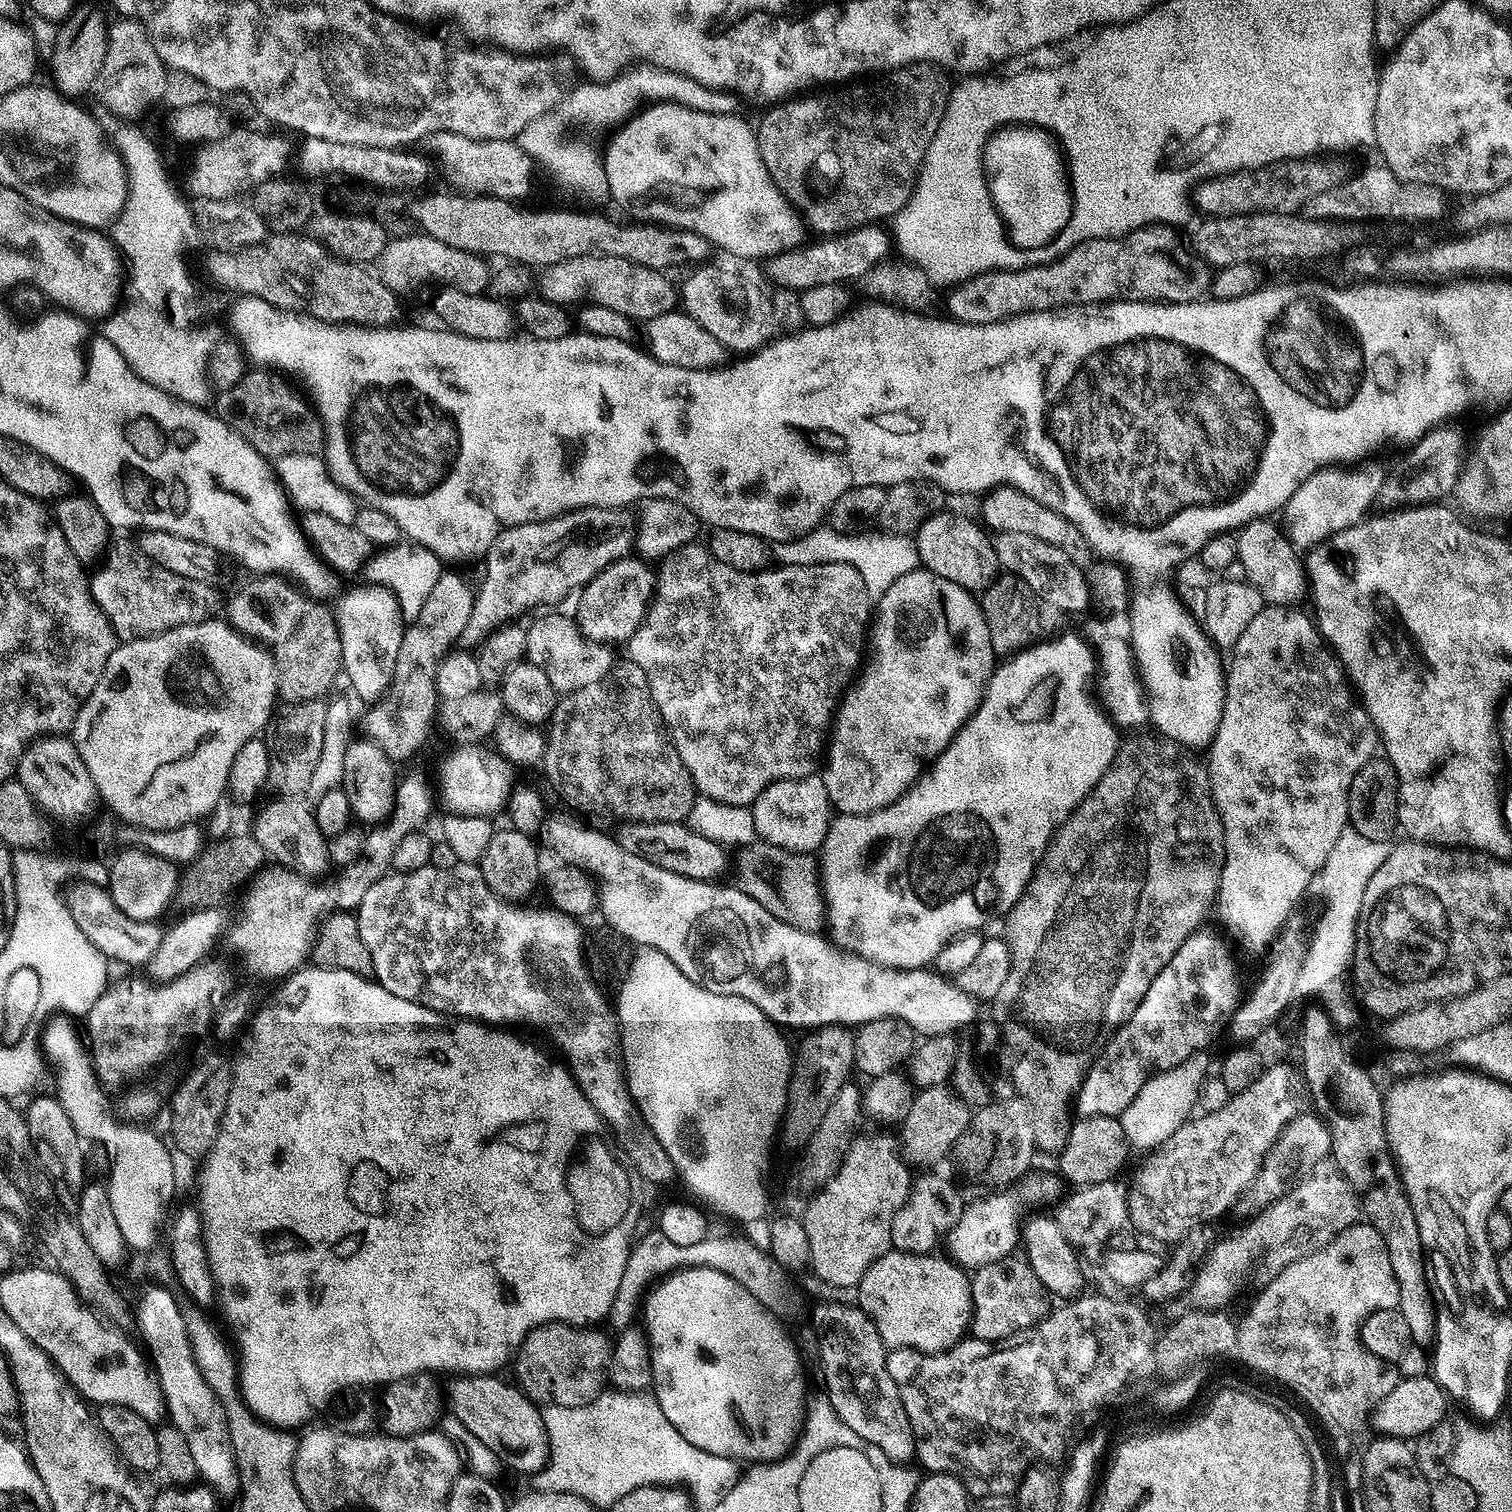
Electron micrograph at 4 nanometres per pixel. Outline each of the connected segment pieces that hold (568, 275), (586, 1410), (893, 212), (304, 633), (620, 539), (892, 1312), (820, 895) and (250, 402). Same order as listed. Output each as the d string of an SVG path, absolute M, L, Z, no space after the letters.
M583 256L558 262L543 269L538 276L538 292L551 304L580 306L597 304L606 310L618 310L629 322L643 322L658 318L658 314L677 311L678 288L662 272L626 262L624 258L609 256Z
M605 1390L586 1406L549 1405L542 1415L548 1435L546 1477L552 1483L549 1485L562 1485L566 1494L574 1494L598 1510L606 1510L618 1498L626 1498L630 1490L651 1484L687 1486L695 1505L710 1510L734 1490L742 1475L737 1461L690 1446L670 1426L670 1418L662 1414L662 1406L658 1406L652 1394Z
M904 64L900 68L893 68L875 78L865 79L863 82L848 82L837 87L829 96L812 96L816 94L800 94L783 102L776 102L760 120L760 128L755 129L758 150L762 154L762 162L774 182L774 186L784 199L798 213L803 227L808 228L820 238L839 236L841 232L849 232L867 224L880 224L891 221L908 204L912 193L916 190L916 181L920 178L920 168L926 158L926 150L930 150L930 142L934 142L934 134L938 134L938 126L946 114L948 97L952 95L953 85L948 84L949 73L945 69L937 68L935 64Z
M309 607L294 634L290 634L286 642L275 645L274 655L276 690L281 701L302 702L327 697L333 691L331 688L336 675L339 677L342 672L342 638L335 611L331 607Z
M579 508L552 520L505 528L486 553L488 565L484 568L484 581L478 584L474 610L470 610L470 622L466 622L466 630L462 630L459 643L465 649L475 649L494 629L520 618L527 608L556 604L571 592L572 595L579 593L600 571L627 557L636 543L638 525L637 517L630 513L628 508Z
M889 1250L866 1270L854 1295L889 1349L946 1352L965 1339L972 1318L969 1273L947 1255L911 1256Z
M763 842L745 847L740 854L738 886L746 895L754 898L754 902L758 902L762 910L770 910L774 918L798 930L820 932L822 926L825 927L826 899L820 866L815 855L807 852L791 852Z
M257 367L245 374L238 386L215 397L215 415L242 438L246 438L246 442L254 446L259 456L269 461L275 462L284 456L311 456L319 453L324 447L324 423L316 408L307 399L304 401L300 397L301 389L292 388L291 383L293 381L279 371Z

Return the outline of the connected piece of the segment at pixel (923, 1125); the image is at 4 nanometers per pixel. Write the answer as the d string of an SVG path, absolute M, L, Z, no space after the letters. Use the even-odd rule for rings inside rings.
M939 1084L929 1088L921 1088L916 1093L910 1106L910 1114L902 1121L904 1128L900 1132L900 1140L904 1143L902 1155L909 1165L936 1164L948 1151L959 1145L962 1134L970 1126L973 1109L951 1087Z

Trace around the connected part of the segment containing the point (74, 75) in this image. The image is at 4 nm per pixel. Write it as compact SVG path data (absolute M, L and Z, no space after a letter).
M80 2L72 9L71 16L67 17L67 19L59 25L57 45L54 48L50 67L52 67L52 74L56 78L56 81L54 81L55 87L59 89L61 93L64 93L70 98L78 98L82 92L91 93L93 91L96 80L99 78L100 71L102 70L102 62L106 62L109 23L109 17L104 17L104 12L98 5Z

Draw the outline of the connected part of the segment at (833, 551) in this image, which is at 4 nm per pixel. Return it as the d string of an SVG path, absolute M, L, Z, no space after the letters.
M821 526L810 530L806 535L797 540L786 540L777 543L774 548L781 565L793 564L794 566L818 566L819 564L845 564L858 570L862 582L866 582L866 590L873 597L879 598L898 578L910 574L920 564L920 556L916 553L915 543L907 537L891 534L880 536L864 536L857 538L852 534L836 532L833 528Z

